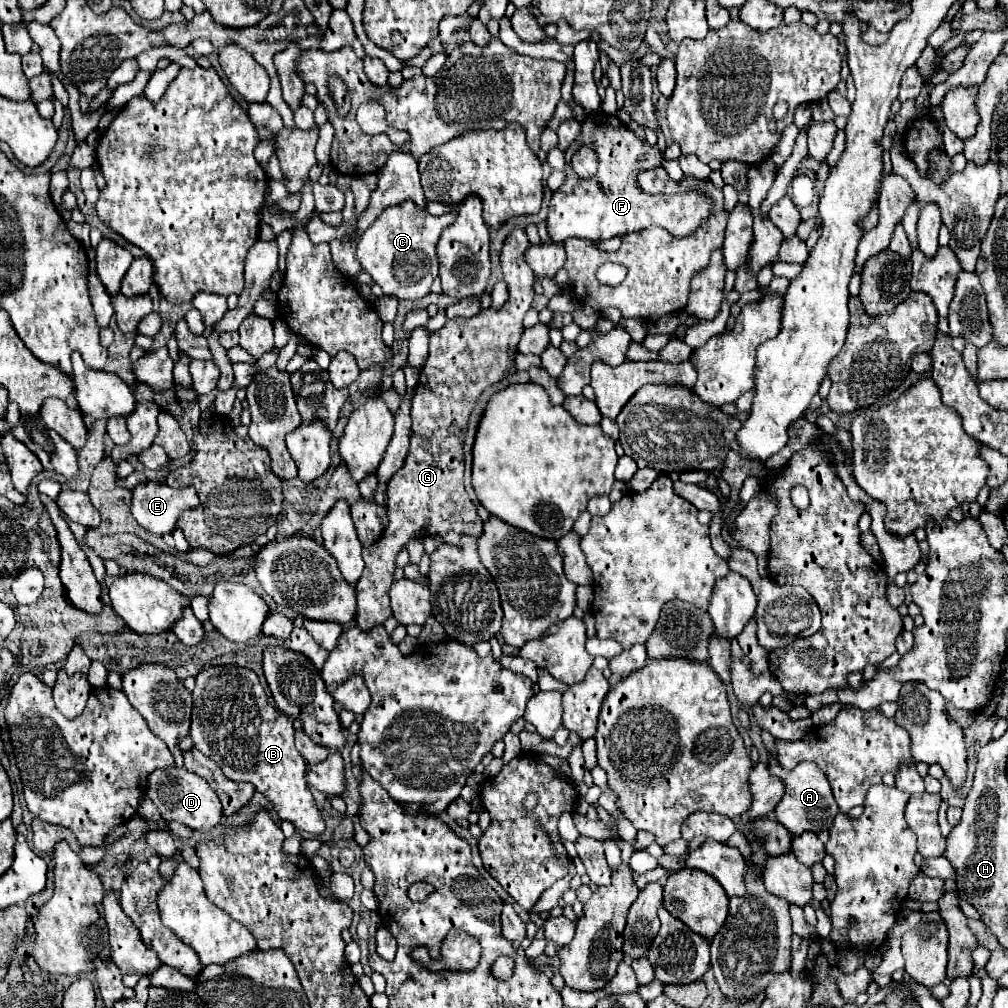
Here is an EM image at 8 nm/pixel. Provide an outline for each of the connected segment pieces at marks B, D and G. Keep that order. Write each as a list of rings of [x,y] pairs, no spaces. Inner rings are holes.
[[[208,666],[196,676],[196,690],[192,692],[192,698],[194,714],[190,736],[194,740],[194,748],[210,756],[230,780],[254,784],[254,788],[272,802],[280,820],[292,822],[300,832],[306,832],[310,836],[322,836],[326,824],[306,784],[308,764],[304,758],[298,758],[298,750],[294,746],[294,718],[282,714],[276,708],[276,704],[266,696],[266,690],[262,688],[258,676],[248,668]]]
[[[166,768],[166,770],[154,770],[148,778],[146,796],[156,804],[162,818],[172,822],[186,824],[192,830],[208,832],[222,820],[222,802],[218,800],[216,792],[204,782],[204,778],[198,778],[196,774],[188,772],[186,768]]]
[[[516,228],[508,240],[504,242],[500,262],[504,280],[508,284],[508,302],[500,310],[482,310],[478,318],[456,318],[448,320],[444,328],[434,332],[430,336],[430,356],[424,362],[424,368],[420,370],[420,382],[414,392],[412,400],[412,438],[410,438],[410,450],[404,460],[404,466],[390,478],[388,490],[386,490],[386,510],[390,524],[384,530],[382,538],[374,544],[374,548],[364,548],[364,572],[356,584],[356,600],[358,600],[358,612],[356,612],[356,626],[362,630],[370,630],[376,624],[384,624],[386,618],[392,616],[390,610],[390,584],[392,574],[396,570],[396,554],[408,544],[408,538],[424,538],[424,536],[440,536],[446,544],[460,546],[460,536],[480,536],[482,534],[482,520],[476,512],[474,502],[470,500],[468,492],[464,490],[464,438],[466,438],[466,426],[470,420],[470,414],[474,410],[474,404],[478,402],[480,394],[490,388],[492,384],[504,380],[506,376],[516,372],[514,356],[518,352],[518,342],[524,332],[522,320],[524,314],[530,310],[530,304],[534,300],[534,272],[524,260],[524,252],[530,246],[526,232]]]

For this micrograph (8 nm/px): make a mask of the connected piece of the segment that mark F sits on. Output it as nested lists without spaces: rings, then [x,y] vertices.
[[[606,112],[590,114],[588,122],[582,122],[582,130],[590,130],[590,148],[600,156],[598,172],[590,180],[582,180],[566,164],[564,184],[552,194],[548,204],[548,236],[552,242],[564,242],[572,236],[586,238],[592,242],[608,240],[614,236],[624,236],[628,232],[638,232],[646,226],[662,226],[674,236],[690,236],[696,226],[710,216],[710,200],[702,192],[652,196],[636,186],[636,174],[640,170],[654,168],[662,162],[658,148],[648,146],[638,140],[632,130],[628,130],[616,116]]]

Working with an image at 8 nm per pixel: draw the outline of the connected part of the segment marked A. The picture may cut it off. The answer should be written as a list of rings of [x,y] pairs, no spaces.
[[[768,758],[768,764],[770,764],[770,772],[778,774],[778,778],[782,778],[782,782],[786,782],[786,794],[782,796],[782,802],[774,810],[776,820],[780,824],[784,824],[794,836],[800,836],[804,832],[818,834],[818,832],[830,830],[830,826],[840,810],[832,796],[826,774],[822,774],[822,770],[818,766],[814,766],[814,762],[800,762],[794,770],[780,768],[772,758]]]

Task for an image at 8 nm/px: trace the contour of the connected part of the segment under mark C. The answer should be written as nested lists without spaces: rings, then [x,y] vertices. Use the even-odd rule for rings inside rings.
[[[408,200],[402,206],[390,206],[386,208],[374,224],[358,238],[358,252],[356,260],[362,264],[362,268],[372,276],[376,284],[380,284],[382,292],[386,296],[396,296],[398,300],[420,300],[430,294],[430,286],[434,278],[438,276],[438,258],[436,258],[436,242],[446,226],[450,226],[456,220],[456,214],[446,214],[446,216],[432,216],[426,210],[418,208],[412,200]]]

